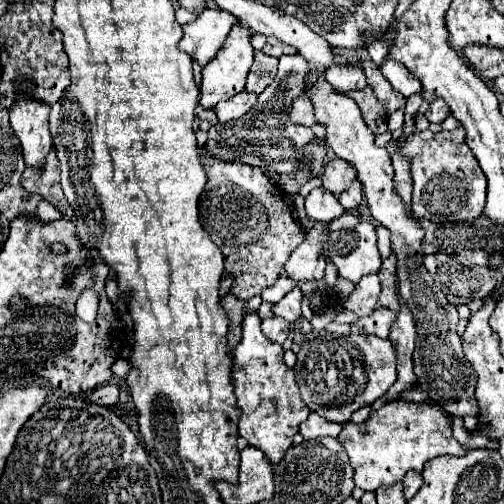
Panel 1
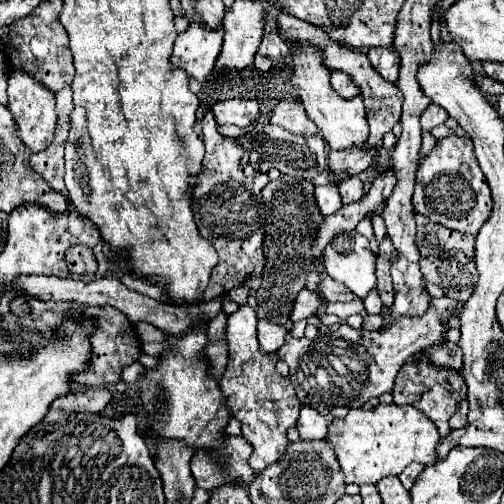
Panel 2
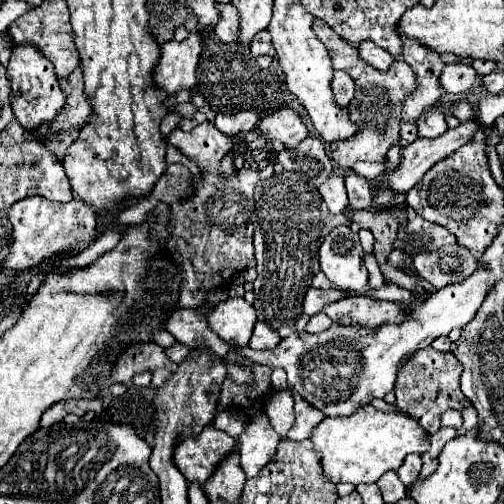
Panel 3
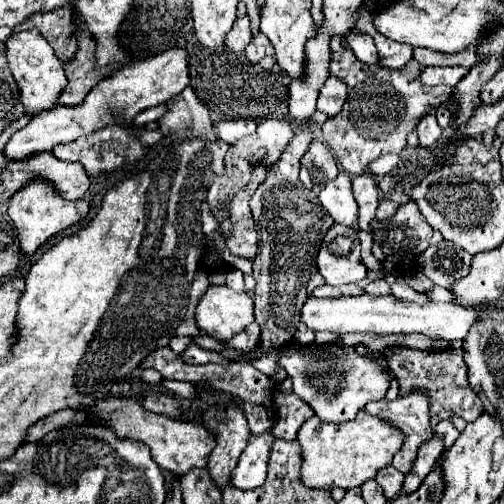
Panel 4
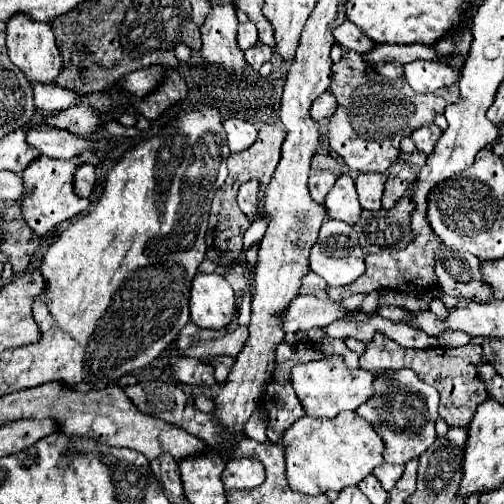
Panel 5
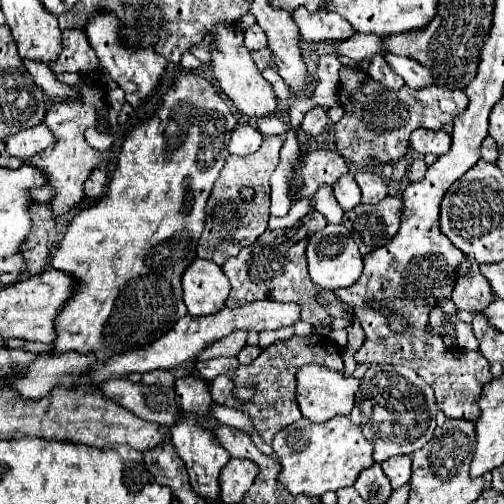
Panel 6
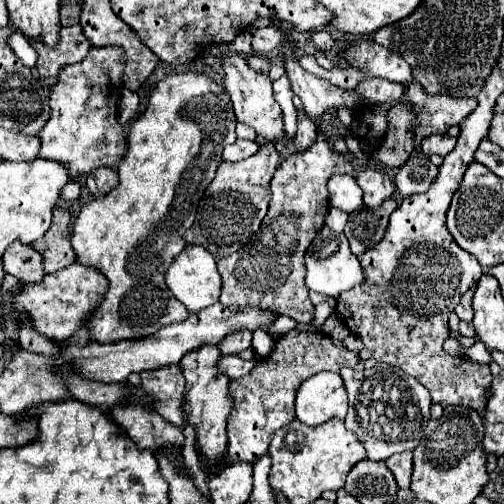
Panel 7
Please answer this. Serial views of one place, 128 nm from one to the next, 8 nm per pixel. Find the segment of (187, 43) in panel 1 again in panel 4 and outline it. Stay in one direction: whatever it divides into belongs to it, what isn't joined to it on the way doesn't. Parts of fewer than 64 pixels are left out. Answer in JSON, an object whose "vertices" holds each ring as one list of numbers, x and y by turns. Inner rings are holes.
{"vertices":[[170,48,148,60,128,64,110,78,96,84,78,106,56,106,34,116,22,130,18,130,4,148,6,160,28,160,40,152,50,152,60,142,74,142,110,124,132,122,134,116,146,108,164,104,188,86,188,54,184,48]]}

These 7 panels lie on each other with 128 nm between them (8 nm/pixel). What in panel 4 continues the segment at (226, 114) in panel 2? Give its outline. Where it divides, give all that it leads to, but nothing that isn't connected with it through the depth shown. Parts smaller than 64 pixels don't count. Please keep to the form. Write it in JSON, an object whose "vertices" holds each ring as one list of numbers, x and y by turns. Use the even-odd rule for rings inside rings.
{"vertices":[[222,120,216,124,218,136,228,144,234,144,238,138,252,134,254,130,256,130,256,122,252,120]]}

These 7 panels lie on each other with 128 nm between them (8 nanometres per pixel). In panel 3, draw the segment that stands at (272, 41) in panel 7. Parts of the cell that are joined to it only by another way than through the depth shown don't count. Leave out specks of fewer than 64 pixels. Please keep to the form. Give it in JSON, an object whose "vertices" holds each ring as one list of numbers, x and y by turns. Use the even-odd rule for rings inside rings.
{"vertices":[[218,4,218,10,222,12,220,22,214,28,214,34,224,44,238,44,240,36,240,16,232,4]]}

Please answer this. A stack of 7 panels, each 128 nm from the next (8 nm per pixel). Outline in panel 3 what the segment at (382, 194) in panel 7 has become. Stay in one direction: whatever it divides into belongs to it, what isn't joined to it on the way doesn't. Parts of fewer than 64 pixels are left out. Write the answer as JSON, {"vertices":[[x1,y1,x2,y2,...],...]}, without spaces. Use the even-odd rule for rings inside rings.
{"vertices":[[354,172,346,174,346,190,350,198,350,206,354,210,372,210,374,208,374,190,370,182],[396,249,395,251,391,252,387,263,397,269,402,268,403,266,410,266,411,256,402,250]]}

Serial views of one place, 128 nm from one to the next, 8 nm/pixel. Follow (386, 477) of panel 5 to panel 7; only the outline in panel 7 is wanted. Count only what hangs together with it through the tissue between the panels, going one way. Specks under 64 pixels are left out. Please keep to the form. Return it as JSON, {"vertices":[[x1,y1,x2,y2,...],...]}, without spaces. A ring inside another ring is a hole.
{"vertices":[[402,452,402,454,390,456,386,460,386,464,392,470,398,486,410,488,410,482,412,482,412,452]]}

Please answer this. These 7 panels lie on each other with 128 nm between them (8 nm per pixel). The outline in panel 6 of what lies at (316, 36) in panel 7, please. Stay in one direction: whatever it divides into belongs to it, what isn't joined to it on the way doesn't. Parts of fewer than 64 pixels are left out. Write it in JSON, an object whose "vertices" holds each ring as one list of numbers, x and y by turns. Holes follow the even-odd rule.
{"vertices":[[354,34,348,40,342,40,340,44,334,44,334,52,348,56,352,60,364,60,372,58,374,54,386,54,382,50,382,38,380,36,364,36,364,34]]}

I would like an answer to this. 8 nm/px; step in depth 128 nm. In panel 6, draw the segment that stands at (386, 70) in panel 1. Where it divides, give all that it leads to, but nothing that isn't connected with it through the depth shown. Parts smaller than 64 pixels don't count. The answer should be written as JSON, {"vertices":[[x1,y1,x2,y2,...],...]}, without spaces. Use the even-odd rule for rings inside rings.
{"vertices":[[296,8,292,12,296,26,300,28,302,40,318,42,318,40,346,40,354,34,352,26,334,12,318,8,314,14,306,8]]}

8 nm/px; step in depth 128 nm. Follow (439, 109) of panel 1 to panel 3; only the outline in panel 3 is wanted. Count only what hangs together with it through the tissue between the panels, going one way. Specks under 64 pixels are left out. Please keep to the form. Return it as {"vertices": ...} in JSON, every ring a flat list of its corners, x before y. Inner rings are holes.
{"vertices":[[426,112,424,116,420,116,418,120,418,136,420,138,436,138,446,130,446,122,444,122,444,112]]}

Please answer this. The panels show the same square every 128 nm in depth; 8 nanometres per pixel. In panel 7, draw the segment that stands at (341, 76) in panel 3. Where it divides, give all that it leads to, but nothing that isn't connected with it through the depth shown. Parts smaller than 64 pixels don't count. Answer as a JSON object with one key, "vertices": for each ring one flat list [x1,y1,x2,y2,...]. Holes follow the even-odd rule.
{"vertices":[[300,118,298,120,298,132,292,138,294,148,298,150,308,150,312,146,312,142,316,140,316,124,310,118]]}

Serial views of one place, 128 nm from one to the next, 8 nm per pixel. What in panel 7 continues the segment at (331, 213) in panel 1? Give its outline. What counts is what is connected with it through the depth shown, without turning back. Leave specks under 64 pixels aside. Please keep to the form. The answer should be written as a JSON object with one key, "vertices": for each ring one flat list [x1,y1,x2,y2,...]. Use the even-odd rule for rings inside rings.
{"vertices":[[334,174,328,180,328,192,330,192,330,206,342,210,342,212,354,212,362,206,362,190,356,184,356,178,350,174]]}

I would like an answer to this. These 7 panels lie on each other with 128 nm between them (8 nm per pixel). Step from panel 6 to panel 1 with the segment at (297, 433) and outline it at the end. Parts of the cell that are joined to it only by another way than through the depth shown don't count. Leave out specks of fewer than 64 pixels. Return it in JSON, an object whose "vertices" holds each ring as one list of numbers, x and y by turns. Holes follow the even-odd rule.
{"vertices":[[394,400,372,412,362,424,346,422,338,440,354,468,354,484,362,490,376,490,382,484,400,482,408,470,422,472,424,464,436,456,462,456,464,448,454,440,448,418,450,416,444,416,442,408,436,408,432,402,416,404]]}

